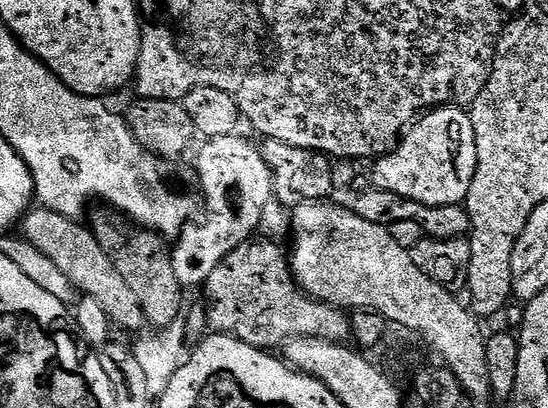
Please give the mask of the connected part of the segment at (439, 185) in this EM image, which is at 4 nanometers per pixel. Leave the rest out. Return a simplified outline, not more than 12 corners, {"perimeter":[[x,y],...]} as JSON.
{"perimeter":[[469,111],[424,112],[376,163],[383,191],[464,204],[477,164]]}

